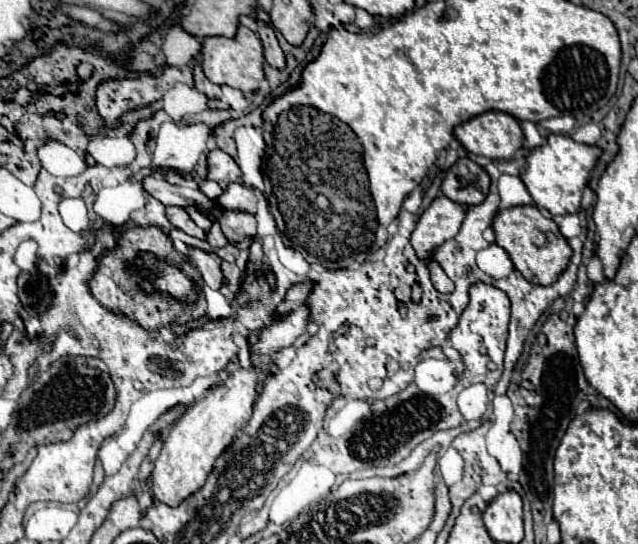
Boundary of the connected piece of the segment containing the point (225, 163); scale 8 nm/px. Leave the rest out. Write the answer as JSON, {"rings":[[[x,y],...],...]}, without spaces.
{"rings":[[[214,150],[208,154],[208,178],[220,182],[222,188],[226,188],[230,183],[242,184],[242,175],[236,162],[222,150]]]}

